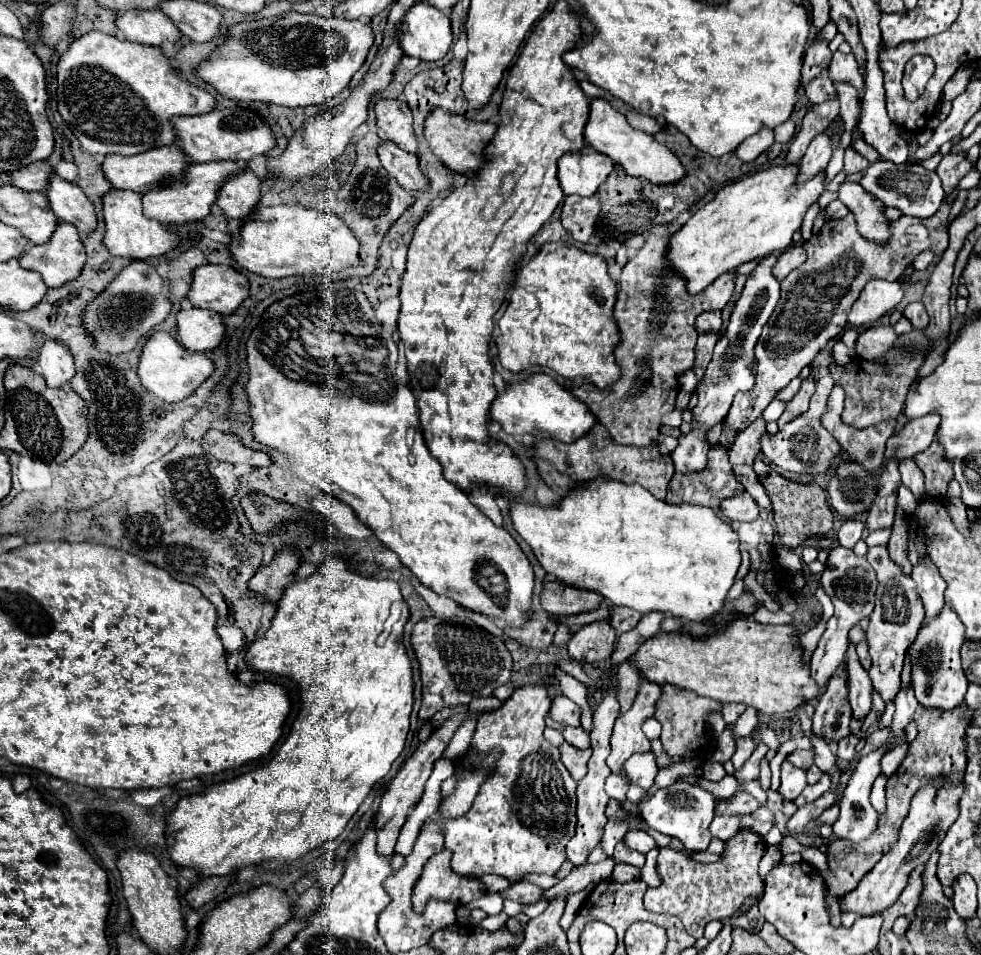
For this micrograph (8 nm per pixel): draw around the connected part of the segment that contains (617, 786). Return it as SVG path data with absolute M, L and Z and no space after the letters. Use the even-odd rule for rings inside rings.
M619 774L607 776L605 790L611 798L617 798L619 802L627 802L627 784L623 784L623 778Z

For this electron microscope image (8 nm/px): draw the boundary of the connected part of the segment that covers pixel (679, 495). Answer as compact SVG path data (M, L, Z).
M721 444L711 446L709 450L709 458L707 458L707 466L695 474L681 474L675 472L671 478L671 486L667 488L667 496L665 500L669 504L681 504L681 502L689 502L689 504L705 504L707 508L711 508L715 514L721 516L719 512L719 502L723 498L731 498L743 492L743 486L737 484L737 480L733 480L733 470L727 462L727 450Z

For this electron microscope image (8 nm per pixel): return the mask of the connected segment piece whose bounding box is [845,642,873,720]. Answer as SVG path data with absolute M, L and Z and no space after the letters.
M849 642L849 650L845 656L845 672L847 672L847 682L849 682L849 702L853 708L853 714L857 714L857 718L865 720L865 716L871 710L871 678L867 674L867 670L861 666L857 652L855 652L855 644Z

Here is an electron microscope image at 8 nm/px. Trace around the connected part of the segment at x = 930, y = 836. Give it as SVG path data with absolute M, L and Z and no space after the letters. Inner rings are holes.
M939 778L933 784L921 788L911 800L911 810L909 810L909 816L905 818L905 822L901 826L897 846L893 846L875 864L875 868L861 878L859 886L853 892L845 894L839 900L841 912L853 912L857 916L873 916L873 914L881 914L883 910L893 906L895 900L899 898L899 894L903 892L905 884L907 884L907 876L917 866L927 862L931 852L941 844L941 838L945 838L953 820L957 820L961 794L963 794L963 784L955 786L955 790L947 790Z

